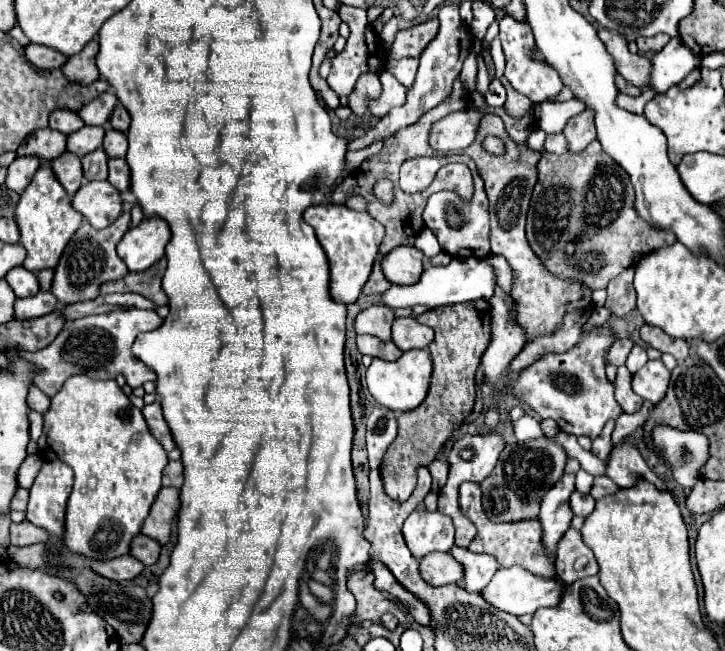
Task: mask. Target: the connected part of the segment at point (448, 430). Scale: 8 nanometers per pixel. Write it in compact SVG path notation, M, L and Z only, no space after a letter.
M487 300L463 302L443 308L431 308L417 316L417 322L435 330L435 340L429 344L433 358L433 376L427 400L423 400L419 408L399 414L399 436L389 446L379 468L385 492L393 500L405 502L411 496L417 484L417 468L433 462L445 440L453 434L455 428L463 424L463 418L473 410L475 370L491 340L491 314L487 303Z

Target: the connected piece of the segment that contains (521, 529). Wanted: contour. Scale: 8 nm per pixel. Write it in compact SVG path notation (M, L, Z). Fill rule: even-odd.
M463 482L459 488L459 502L461 502L461 510L467 514L467 518L477 526L477 536L473 538L473 542L469 544L471 552L479 552L479 554L491 554L499 560L501 566L523 566L529 572L535 572L537 576L545 576L545 578L553 578L555 576L555 554L551 556L543 542L543 528L539 518L527 518L527 520L517 520L517 522L505 522L505 524L497 524L491 522L483 508L481 508L481 488L475 482Z

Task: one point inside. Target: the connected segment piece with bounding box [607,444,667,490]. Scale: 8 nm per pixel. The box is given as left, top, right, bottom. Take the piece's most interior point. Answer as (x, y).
(626, 466)

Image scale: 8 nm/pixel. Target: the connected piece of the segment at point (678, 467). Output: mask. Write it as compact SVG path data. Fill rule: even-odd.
M659 426L653 432L653 442L671 464L673 478L683 488L693 488L701 478L699 468L707 462L707 438L695 430L679 432L675 428Z

